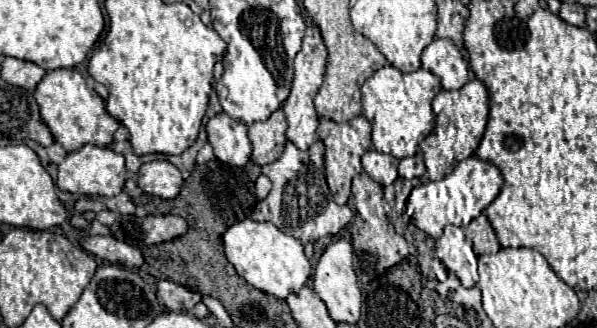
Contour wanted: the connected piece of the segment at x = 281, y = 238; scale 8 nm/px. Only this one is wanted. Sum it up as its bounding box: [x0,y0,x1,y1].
[222,219,312,299]

